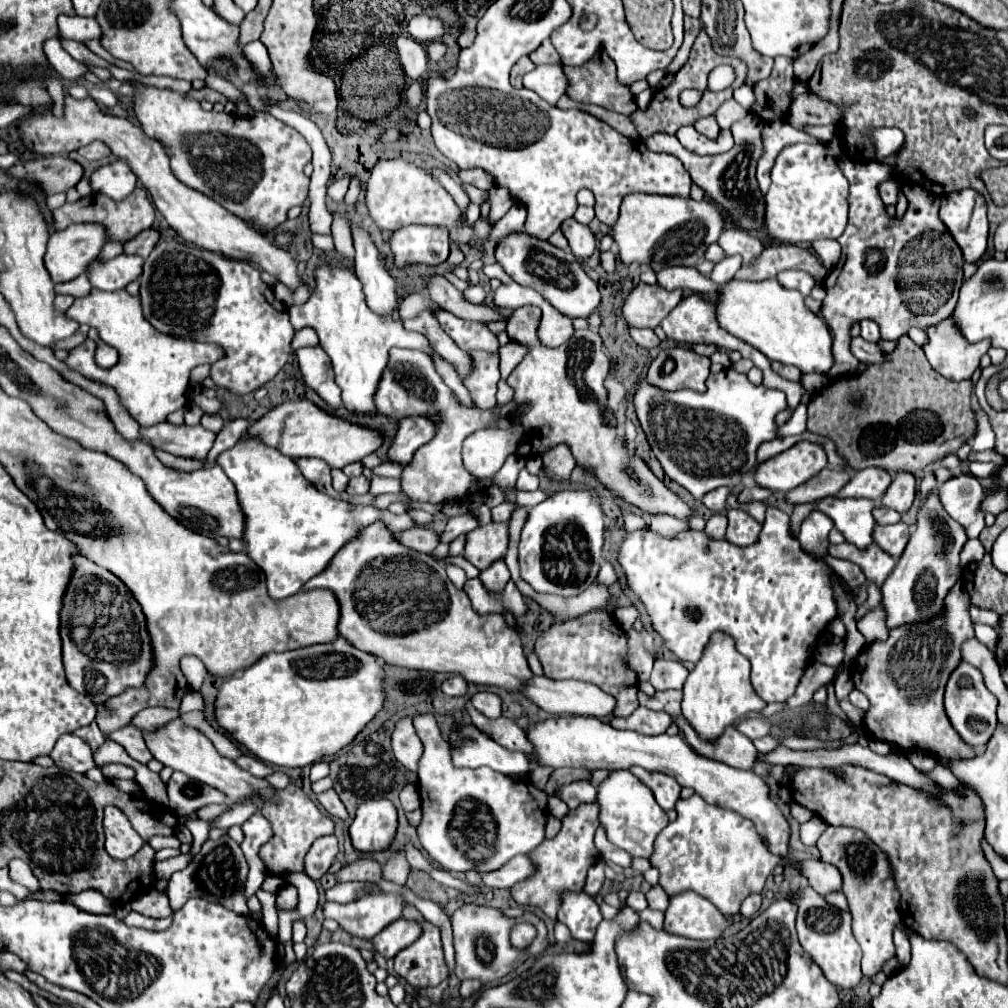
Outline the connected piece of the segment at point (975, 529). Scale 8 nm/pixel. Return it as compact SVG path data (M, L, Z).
M958 474L944 482L938 488L940 502L946 508L946 512L964 526L968 538L978 538L978 534L984 530L984 488L980 486L978 478L970 474Z

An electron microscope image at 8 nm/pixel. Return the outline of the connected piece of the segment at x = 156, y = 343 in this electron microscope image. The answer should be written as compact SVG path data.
M92 290L90 296L76 298L66 314L80 324L88 324L90 328L96 328L104 344L118 348L120 354L116 366L100 368L94 362L96 342L88 338L84 344L70 350L66 364L84 376L90 376L92 380L116 388L122 404L130 410L130 414L138 420L140 426L154 426L166 420L170 412L184 408L188 402L190 370L198 364L212 364L224 354L214 344L180 340L154 330L154 326L150 326L150 322L146 322L142 314L140 298L130 296L126 290L118 290L118 292Z

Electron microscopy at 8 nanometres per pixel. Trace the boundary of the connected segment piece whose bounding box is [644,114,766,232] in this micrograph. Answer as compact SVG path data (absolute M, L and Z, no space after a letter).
M748 114L744 120L734 122L734 126L730 130L732 130L732 136L736 142L734 148L724 154L716 154L716 156L698 156L698 154L686 150L678 142L678 138L672 134L652 134L650 138L644 140L644 144L652 152L670 152L672 156L680 158L684 168L692 176L694 184L704 190L706 198L710 198L724 210L724 214L732 226L738 226L740 230L746 230L746 232L756 232L766 226L764 224L764 212L766 212L764 196L762 196L762 192L758 188L758 180L756 180L756 160L762 154L762 140L760 140L762 122L754 114Z

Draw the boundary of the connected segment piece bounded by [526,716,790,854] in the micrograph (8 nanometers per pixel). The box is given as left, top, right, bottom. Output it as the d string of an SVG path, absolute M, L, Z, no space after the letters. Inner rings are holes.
M552 716L540 722L534 722L526 728L526 738L532 744L532 754L526 754L526 758L530 760L530 764L534 766L546 766L546 768L586 768L586 770L620 770L620 768L632 768L632 766L642 766L650 772L662 772L668 774L672 778L676 778L676 782L680 786L690 786L696 790L696 794L700 794L708 804L720 806L720 808L728 808L728 810L736 810L740 816L748 818L754 822L758 834L764 838L764 842L770 846L770 850L774 854L788 854L788 842L790 842L790 824L786 820L786 816L780 812L780 808L776 806L776 802L770 798L770 786L752 770L738 770L732 766L724 766L724 762L716 762L710 760L706 756L700 756L696 750L690 748L690 744L678 734L678 736L644 736L638 732L630 732L630 730L614 730L610 724L602 722L600 718L594 716Z

